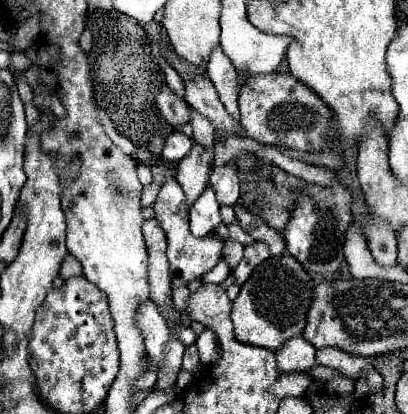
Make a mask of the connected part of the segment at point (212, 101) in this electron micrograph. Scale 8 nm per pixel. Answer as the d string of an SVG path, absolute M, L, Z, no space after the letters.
M193 76L193 78L187 78L183 80L185 84L185 96L187 96L187 102L191 106L195 106L195 110L199 114L203 114L213 126L215 126L215 136L219 136L221 132L225 134L239 134L239 136L245 136L243 134L243 128L239 124L235 124L225 106L219 102L219 96L217 96L217 90L213 86L213 82L205 76Z

